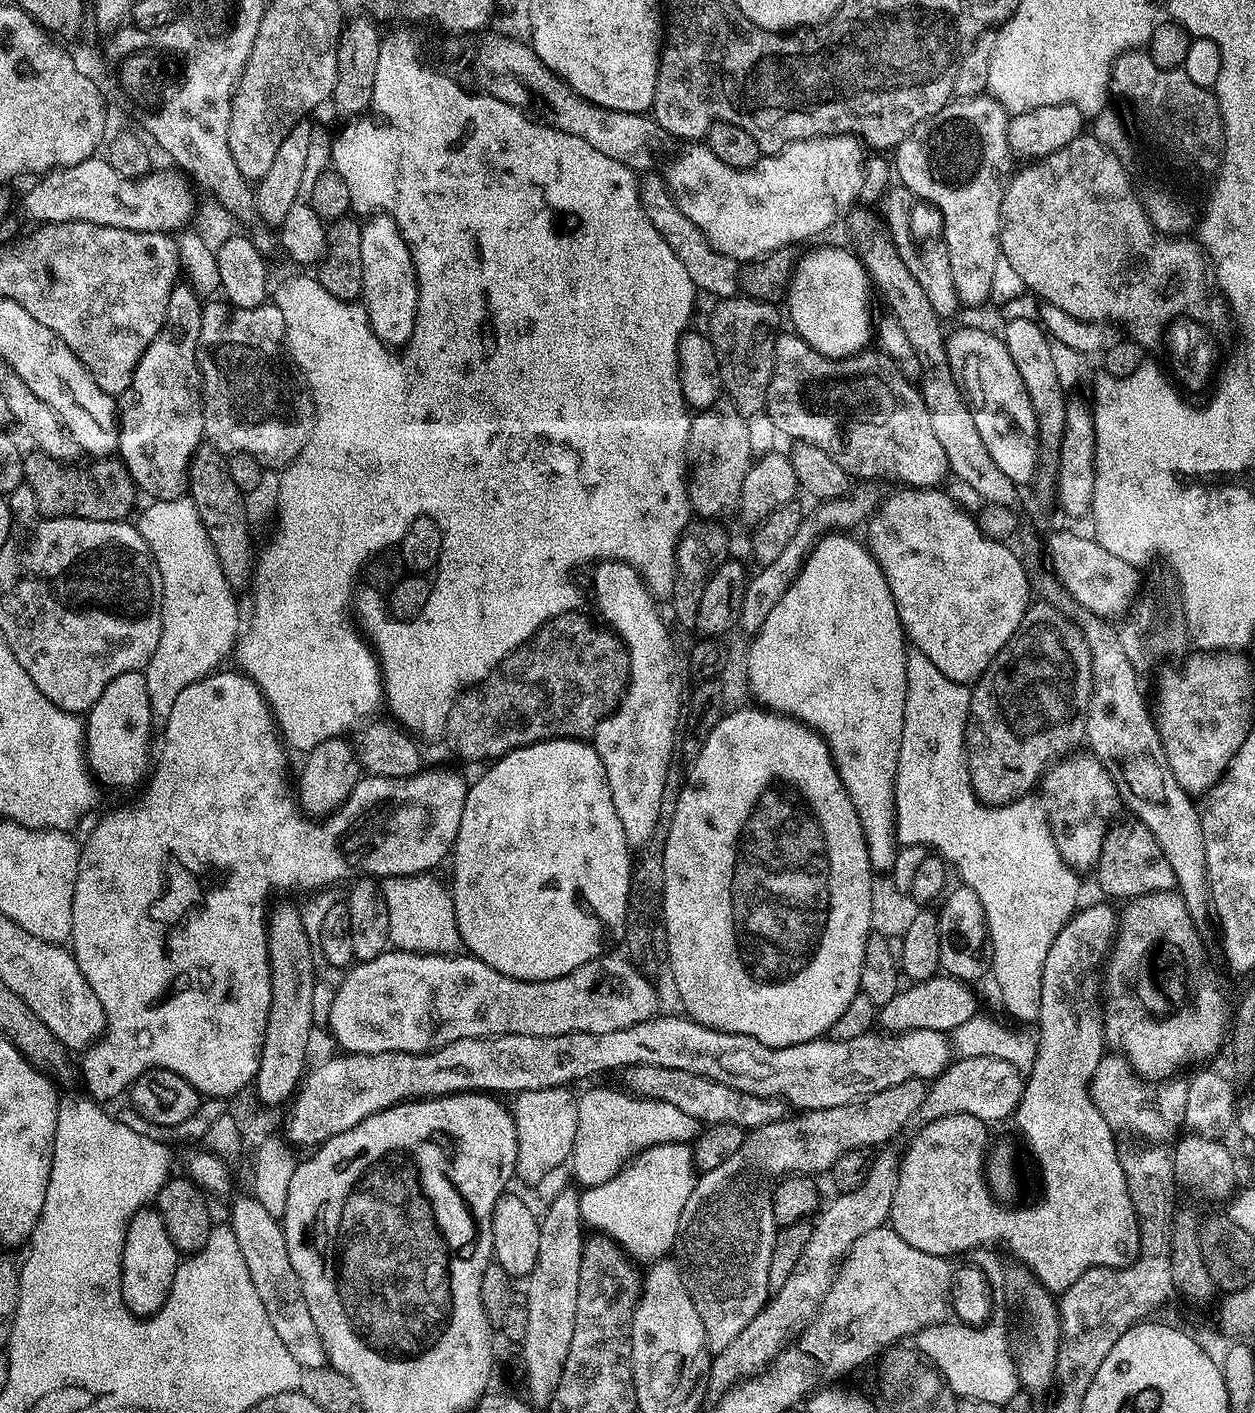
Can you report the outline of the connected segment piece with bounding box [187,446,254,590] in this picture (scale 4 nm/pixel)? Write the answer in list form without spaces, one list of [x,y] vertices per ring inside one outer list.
[[[211,446],[197,448],[192,455],[192,465],[188,467],[187,491],[198,509],[198,516],[206,529],[206,536],[214,548],[225,580],[234,590],[239,590],[243,585],[245,587],[251,581],[254,570],[254,548],[252,552],[249,524],[237,515],[236,508],[245,497],[238,490],[238,486],[234,486],[234,478],[230,478],[225,453]]]

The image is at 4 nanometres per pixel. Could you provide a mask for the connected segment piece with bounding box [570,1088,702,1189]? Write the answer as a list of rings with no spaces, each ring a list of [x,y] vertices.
[[[592,1088],[579,1093],[578,1126],[570,1157],[570,1172],[577,1185],[585,1189],[614,1178],[626,1164],[648,1148],[659,1144],[685,1144],[695,1141],[702,1131],[700,1121],[690,1118],[670,1102],[641,1100],[627,1091]]]

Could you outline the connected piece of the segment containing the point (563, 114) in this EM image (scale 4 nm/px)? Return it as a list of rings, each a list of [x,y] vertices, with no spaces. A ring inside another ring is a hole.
[[[477,35],[471,47],[476,52],[476,76],[496,92],[496,96],[504,96],[504,100],[512,100],[512,108],[529,110],[533,108],[544,116],[556,116],[554,126],[566,134],[574,134],[574,138],[582,138],[582,142],[590,142],[594,150],[606,154],[606,158],[614,158],[614,162],[622,162],[622,166],[632,169],[633,173],[644,174],[653,166],[652,164],[652,135],[658,132],[657,125],[647,115],[638,112],[619,112],[618,110],[606,110],[597,104],[591,104],[586,98],[582,98],[564,80],[559,80],[538,58],[538,54],[532,49],[531,43],[521,39],[511,38],[506,44],[501,39],[495,41],[495,36],[488,38]]]

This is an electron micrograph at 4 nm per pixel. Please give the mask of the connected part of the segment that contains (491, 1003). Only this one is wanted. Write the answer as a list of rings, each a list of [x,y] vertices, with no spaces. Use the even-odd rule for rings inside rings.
[[[385,950],[380,956],[370,958],[369,961],[353,963],[343,973],[344,981],[336,988],[332,996],[332,1005],[328,1008],[328,1024],[332,1027],[332,1036],[341,1044],[345,1053],[361,1052],[362,1054],[382,1054],[383,1052],[433,1052],[436,1048],[446,1046],[450,1042],[458,1042],[462,1038],[478,1038],[479,1036],[557,1036],[571,1032],[585,1032],[586,1034],[610,1034],[610,1030],[626,1030],[626,1026],[634,1026],[638,1022],[646,1022],[657,1015],[656,998],[658,991],[648,987],[640,976],[633,972],[627,964],[620,960],[602,960],[594,964],[586,962],[578,966],[570,974],[553,980],[519,980],[510,978],[506,974],[498,974],[486,962],[477,960],[471,954],[457,954],[455,956],[429,956],[419,952],[402,952],[399,950]]]

